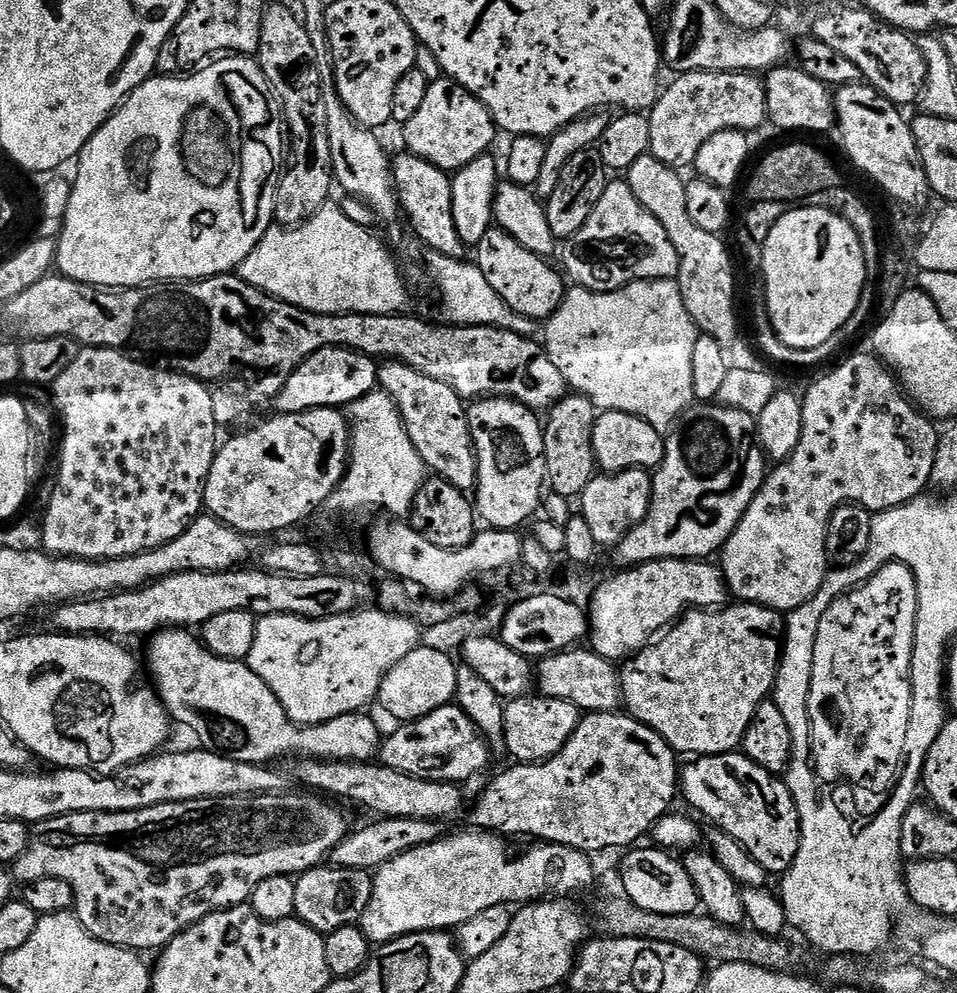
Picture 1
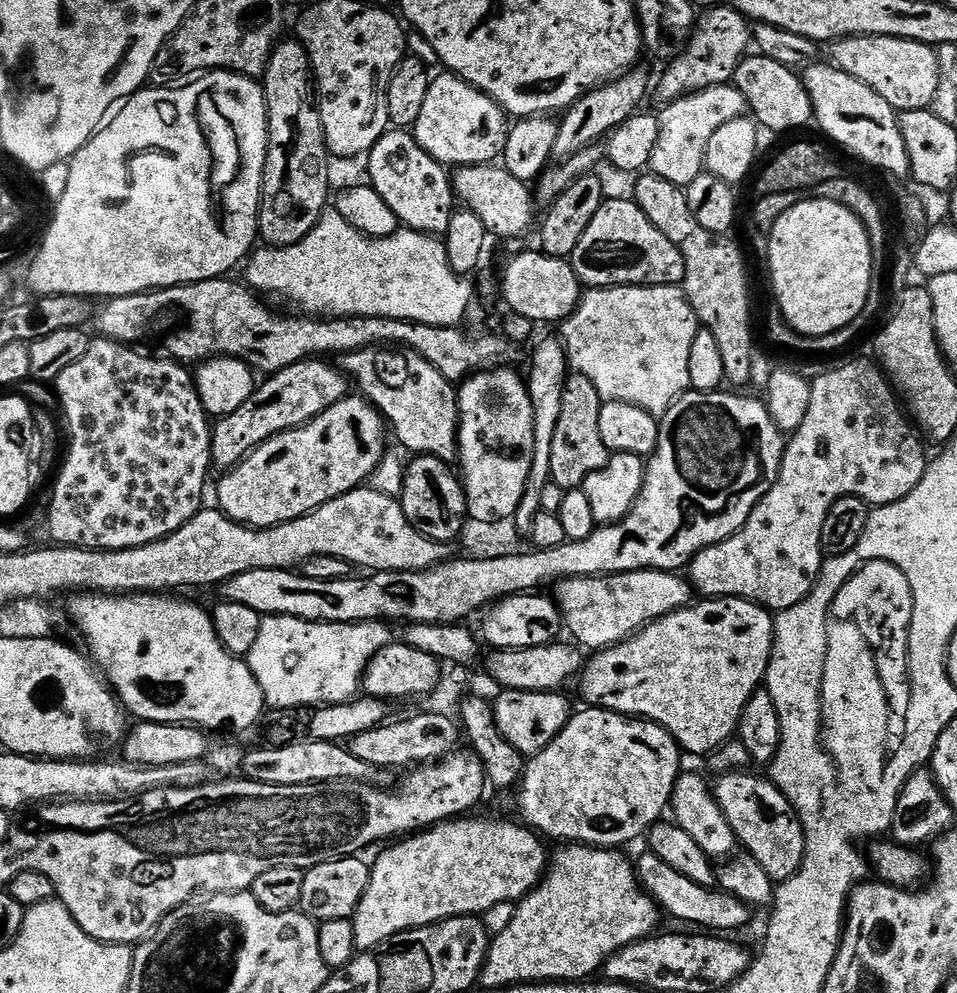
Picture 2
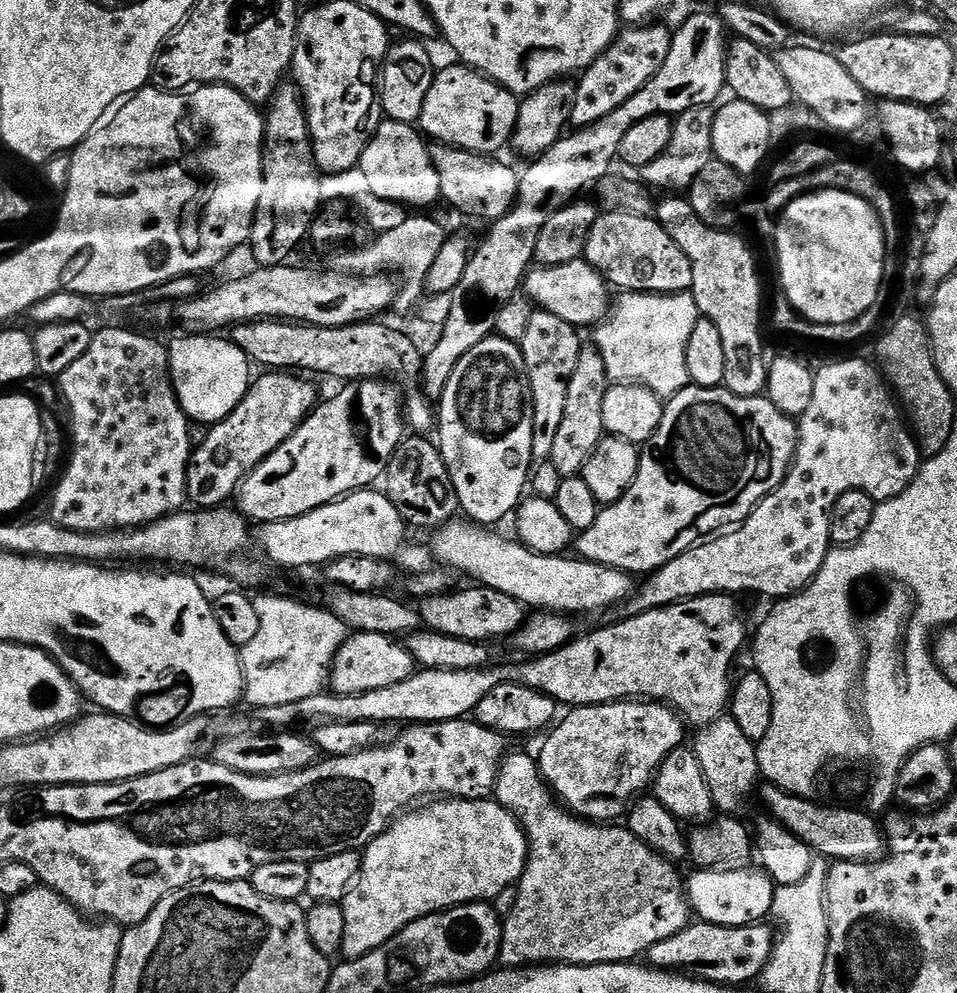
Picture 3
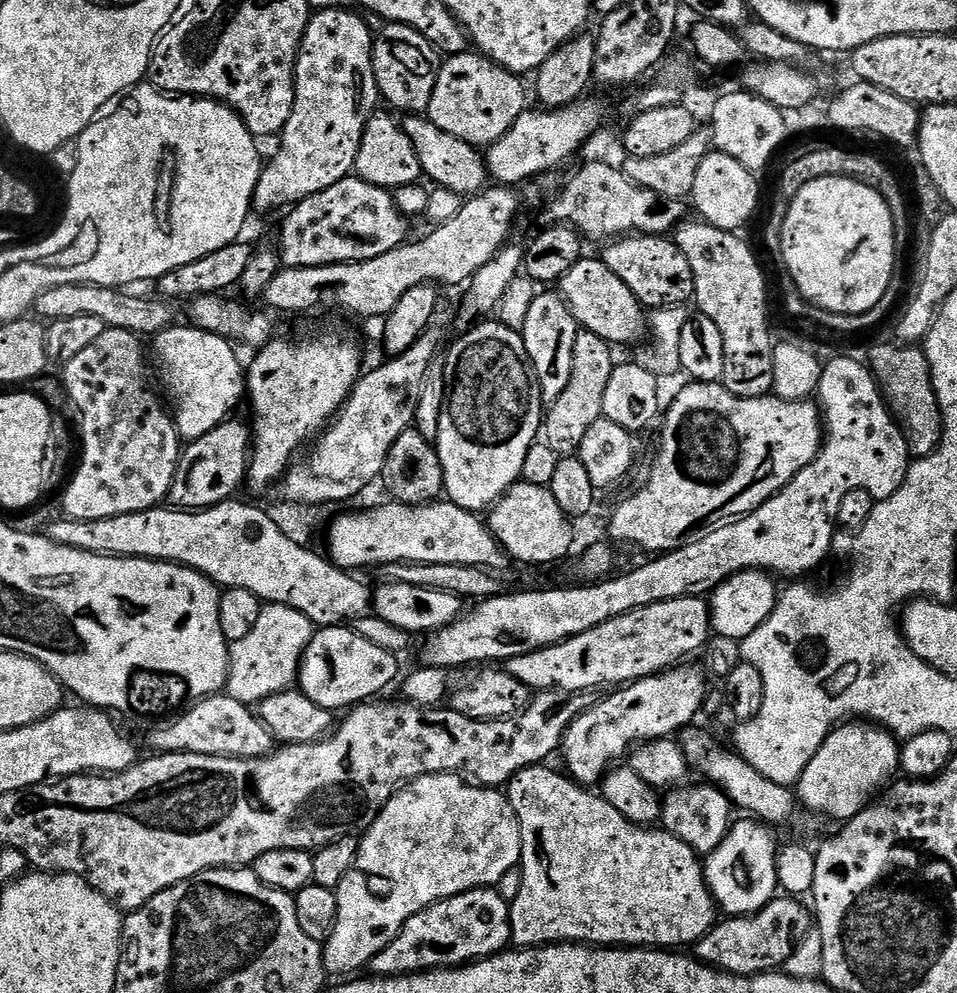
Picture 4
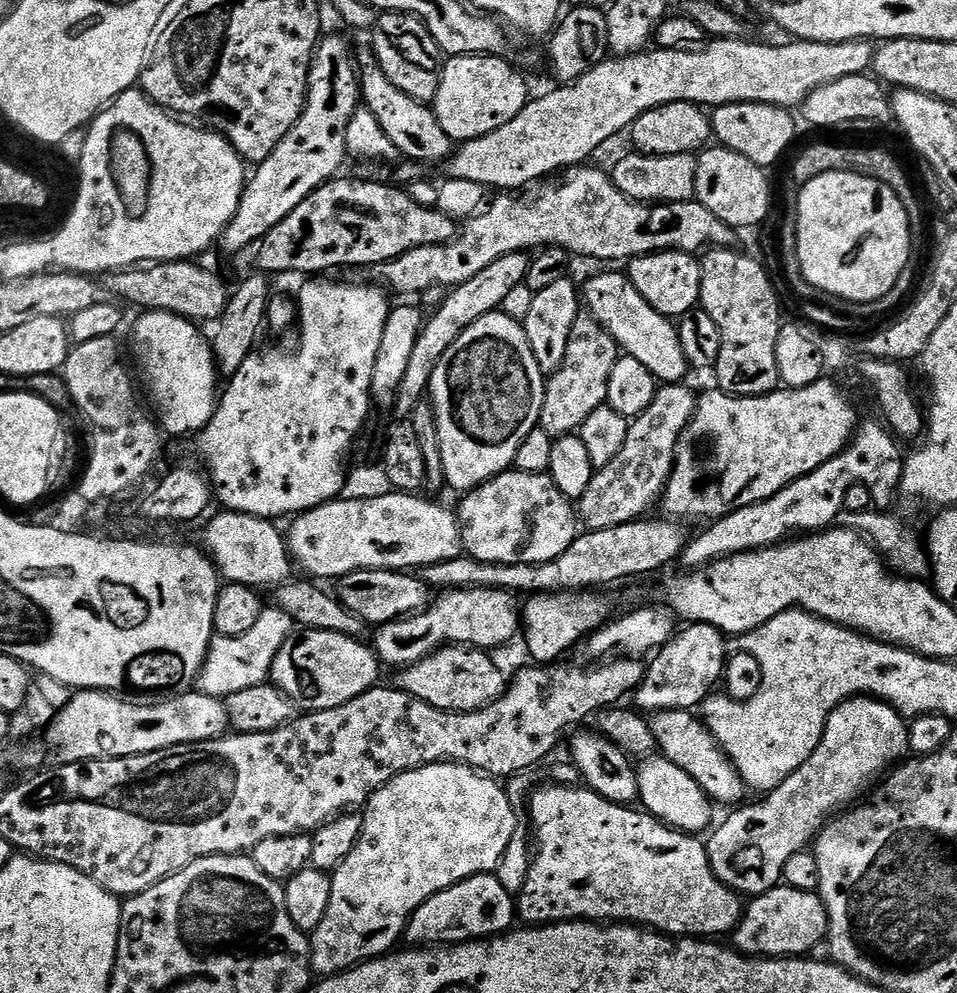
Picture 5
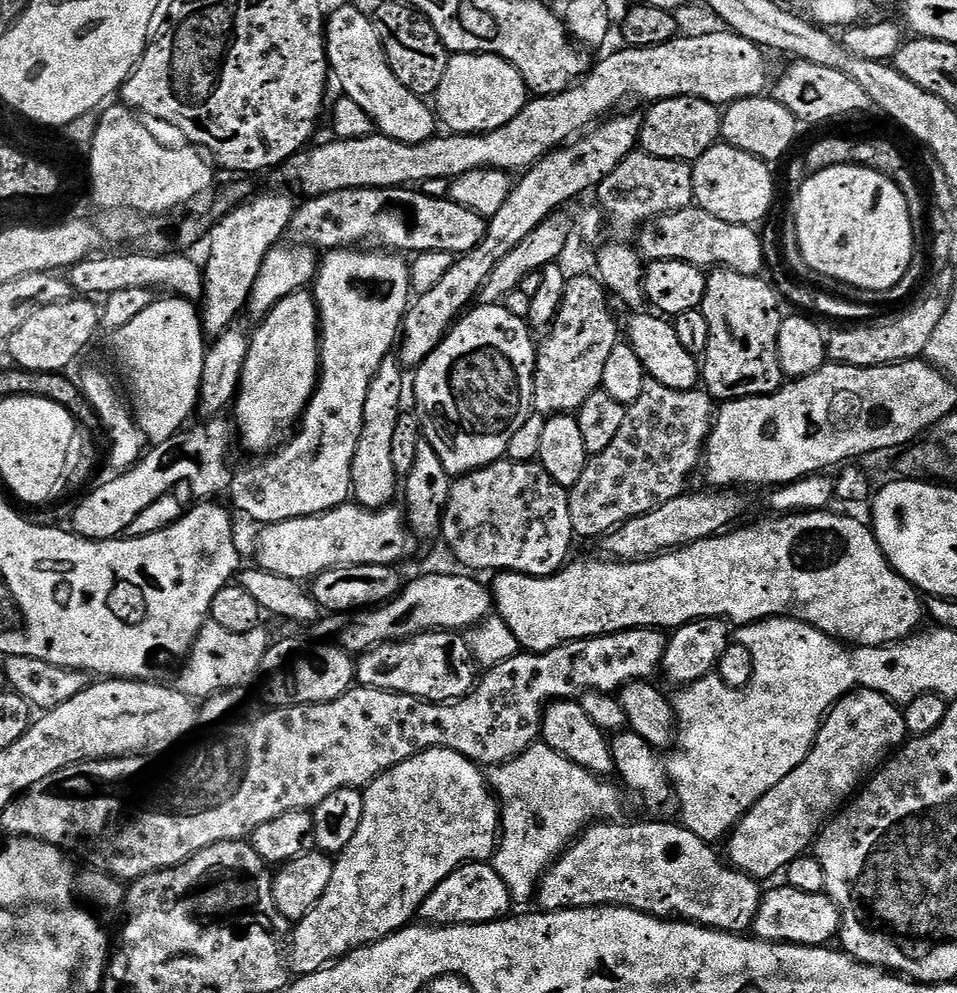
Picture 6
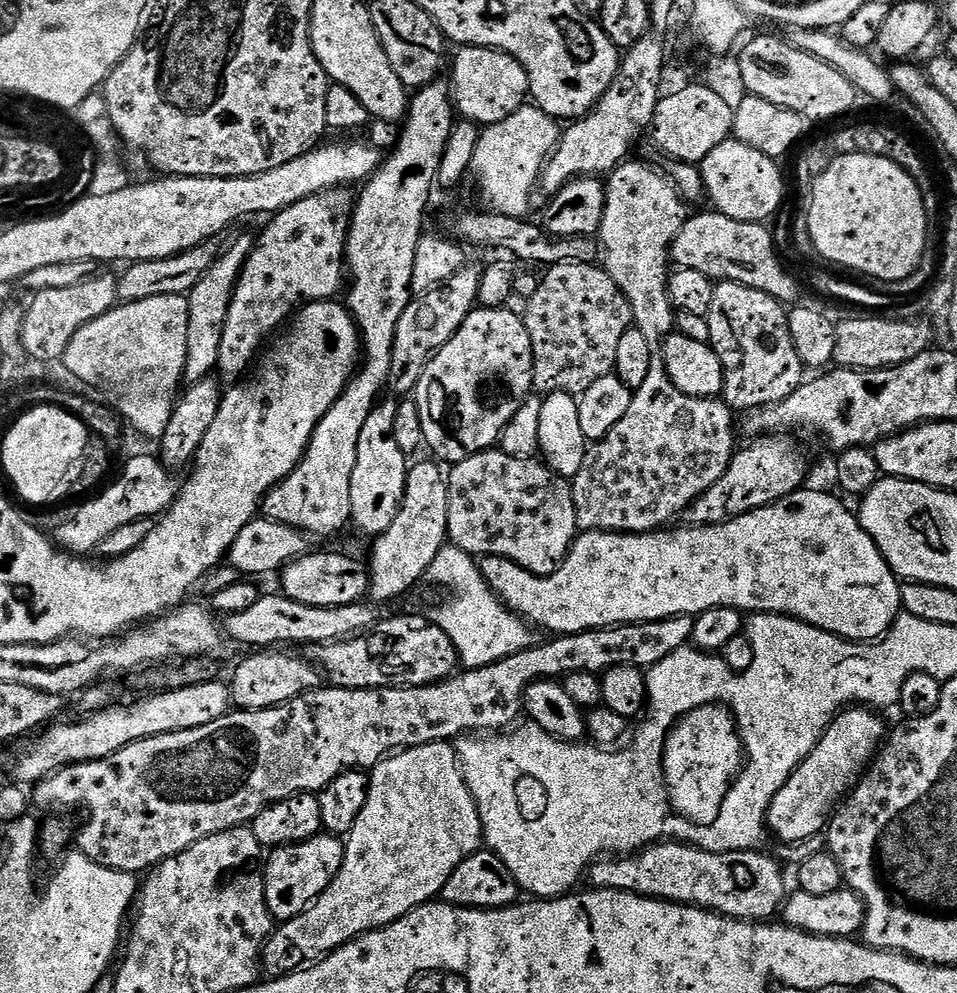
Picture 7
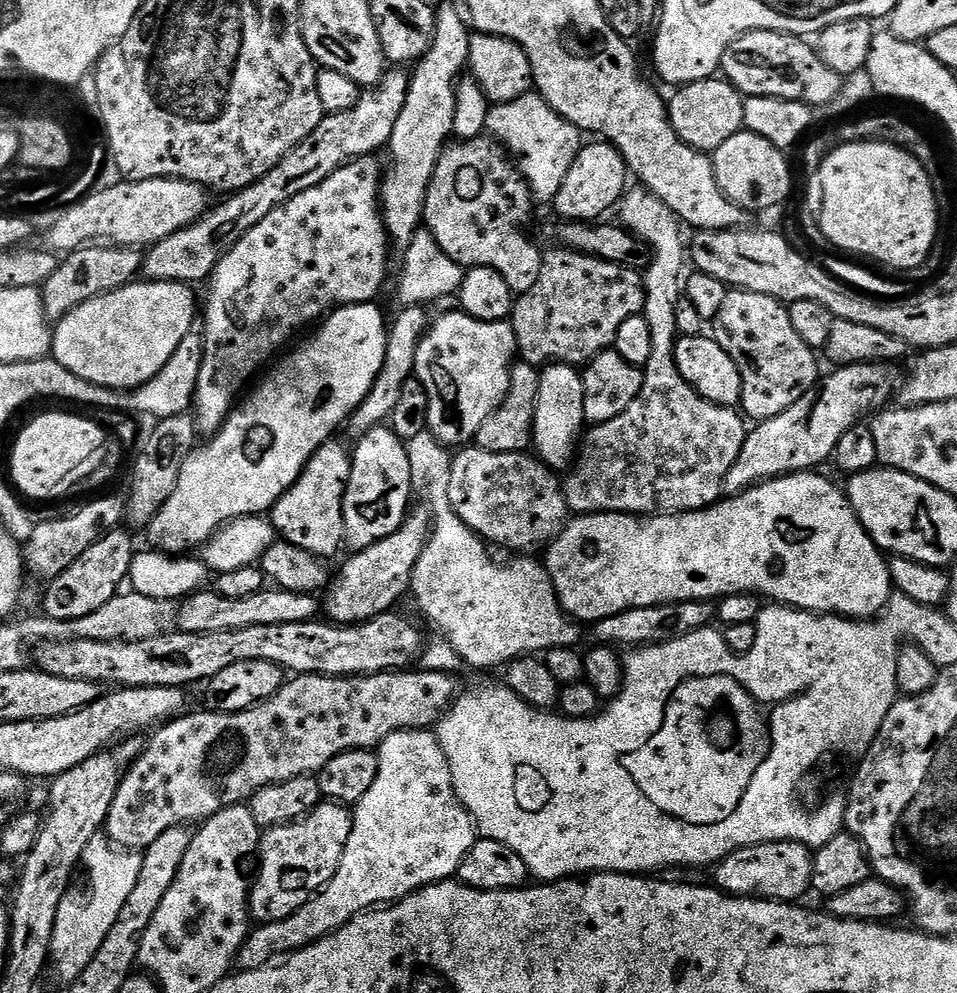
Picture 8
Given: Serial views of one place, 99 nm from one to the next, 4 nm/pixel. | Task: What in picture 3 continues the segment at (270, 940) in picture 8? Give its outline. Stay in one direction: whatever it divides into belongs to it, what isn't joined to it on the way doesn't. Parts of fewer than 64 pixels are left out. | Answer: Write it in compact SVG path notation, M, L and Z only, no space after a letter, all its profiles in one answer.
M440 798L429 808L408 810L389 824L386 831L363 849L360 875L342 901L346 914L346 938L343 955L349 960L370 954L403 928L459 904L492 902L502 890L519 885L528 861L528 839L524 830L495 799L453 800Z

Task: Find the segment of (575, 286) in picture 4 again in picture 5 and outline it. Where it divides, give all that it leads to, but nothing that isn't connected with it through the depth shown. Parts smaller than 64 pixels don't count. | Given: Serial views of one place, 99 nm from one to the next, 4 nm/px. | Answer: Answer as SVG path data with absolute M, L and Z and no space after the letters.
M623 271L600 272L590 277L584 286L582 284L582 304L585 309L588 307L587 315L616 339L619 351L625 356L638 358L638 362L642 362L657 381L679 384L690 372L677 325L669 317L658 314L658 310L654 310L638 290L634 290Z

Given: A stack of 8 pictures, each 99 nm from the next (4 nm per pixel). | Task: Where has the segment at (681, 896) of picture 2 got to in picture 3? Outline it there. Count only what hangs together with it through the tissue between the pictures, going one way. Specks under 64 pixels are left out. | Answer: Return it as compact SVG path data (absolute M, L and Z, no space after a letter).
M749 866L746 868L739 868L737 872L717 872L715 870L696 870L693 871L693 876L690 875L686 880L686 891L688 893L688 902L693 913L696 912L701 921L705 924L717 924L718 926L730 926L731 928L737 928L738 926L746 926L747 924L758 924L769 919L770 913L772 911L772 903L774 902L774 894L776 893L776 888L773 885L772 879L768 876L767 872L761 870L756 866Z

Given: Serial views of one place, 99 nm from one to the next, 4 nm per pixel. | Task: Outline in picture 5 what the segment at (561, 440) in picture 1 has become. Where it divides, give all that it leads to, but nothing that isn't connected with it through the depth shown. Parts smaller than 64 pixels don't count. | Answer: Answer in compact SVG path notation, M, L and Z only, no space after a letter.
M591 318L576 320L561 366L547 377L544 385L544 405L538 427L553 438L579 433L586 418L590 418L594 410L605 407L610 386L610 370L614 370L617 358L618 345L609 332L604 331Z

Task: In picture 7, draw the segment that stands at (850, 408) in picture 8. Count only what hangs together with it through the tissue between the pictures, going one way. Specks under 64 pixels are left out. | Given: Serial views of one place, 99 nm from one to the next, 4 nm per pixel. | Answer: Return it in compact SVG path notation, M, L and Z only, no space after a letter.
M765 434L755 437L748 443L752 444L746 445L745 448L743 445L739 450L733 452L726 474L722 474L722 478L718 478L718 482L714 482L710 490L706 490L684 511L682 520L685 525L721 524L724 520L732 520L747 512L765 508L767 504L776 504L790 493L801 491L805 487L804 479L808 476L808 456L800 449L799 442L792 437L792 434Z

